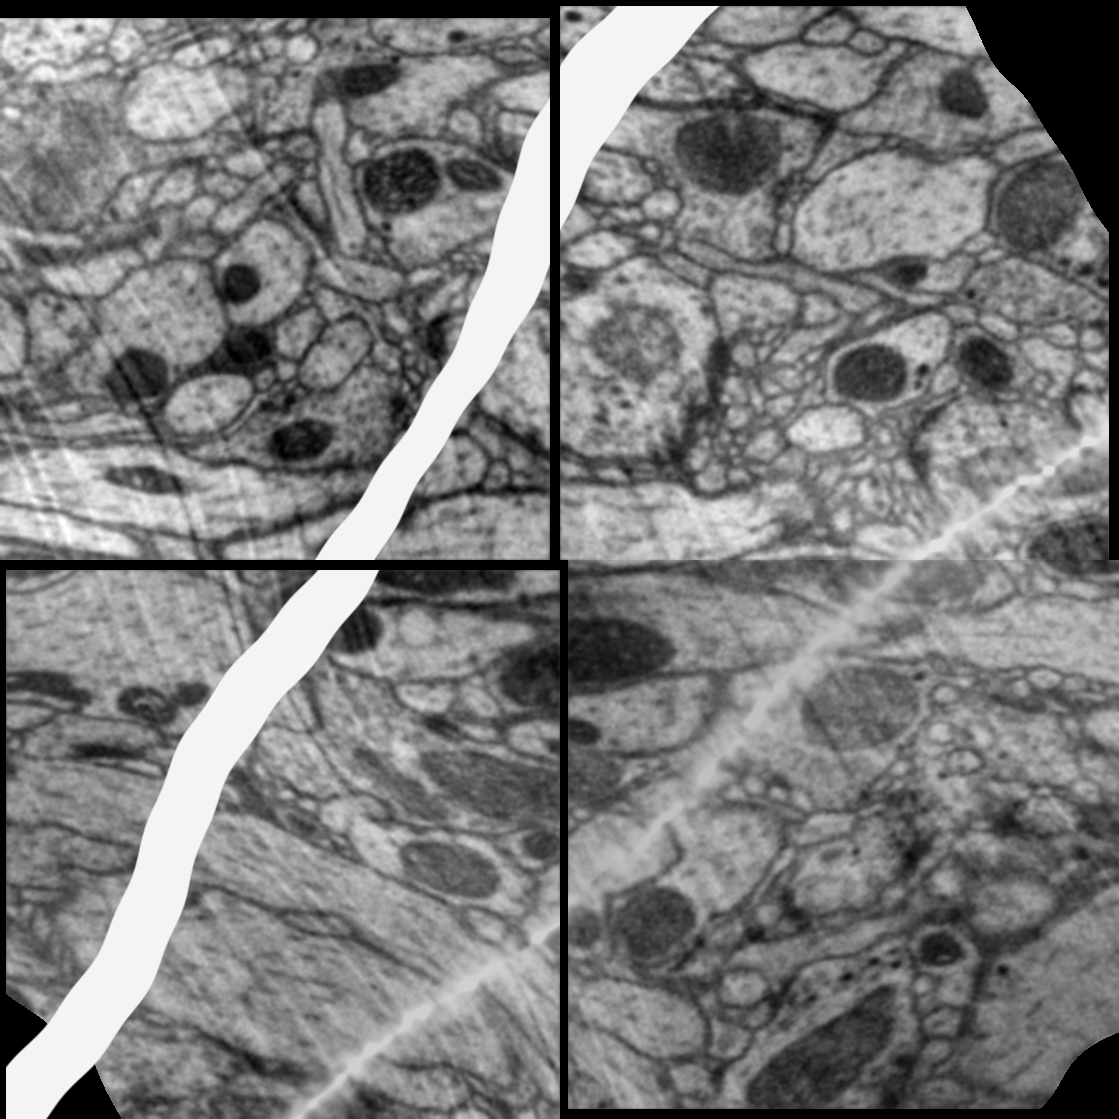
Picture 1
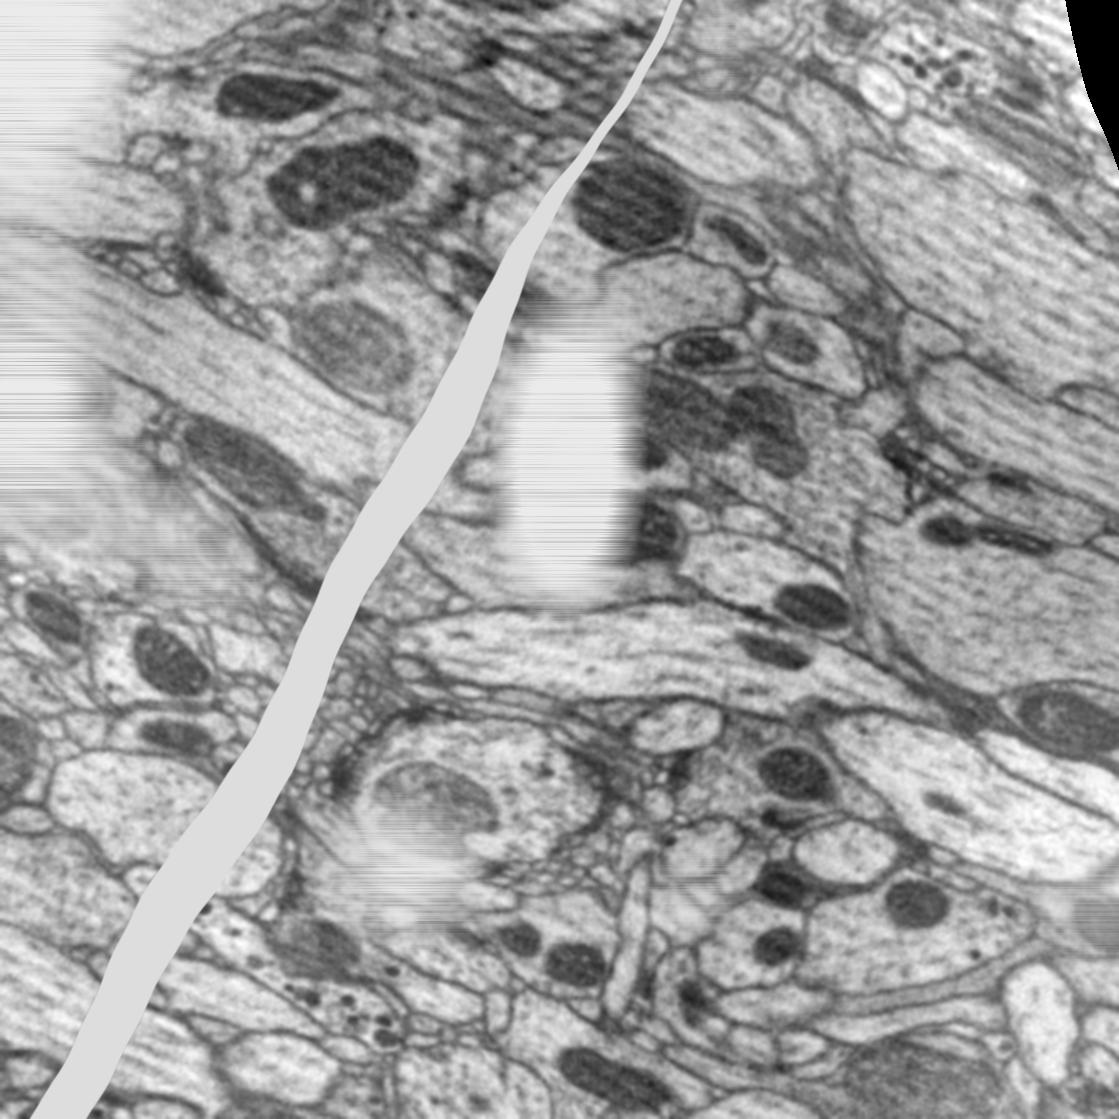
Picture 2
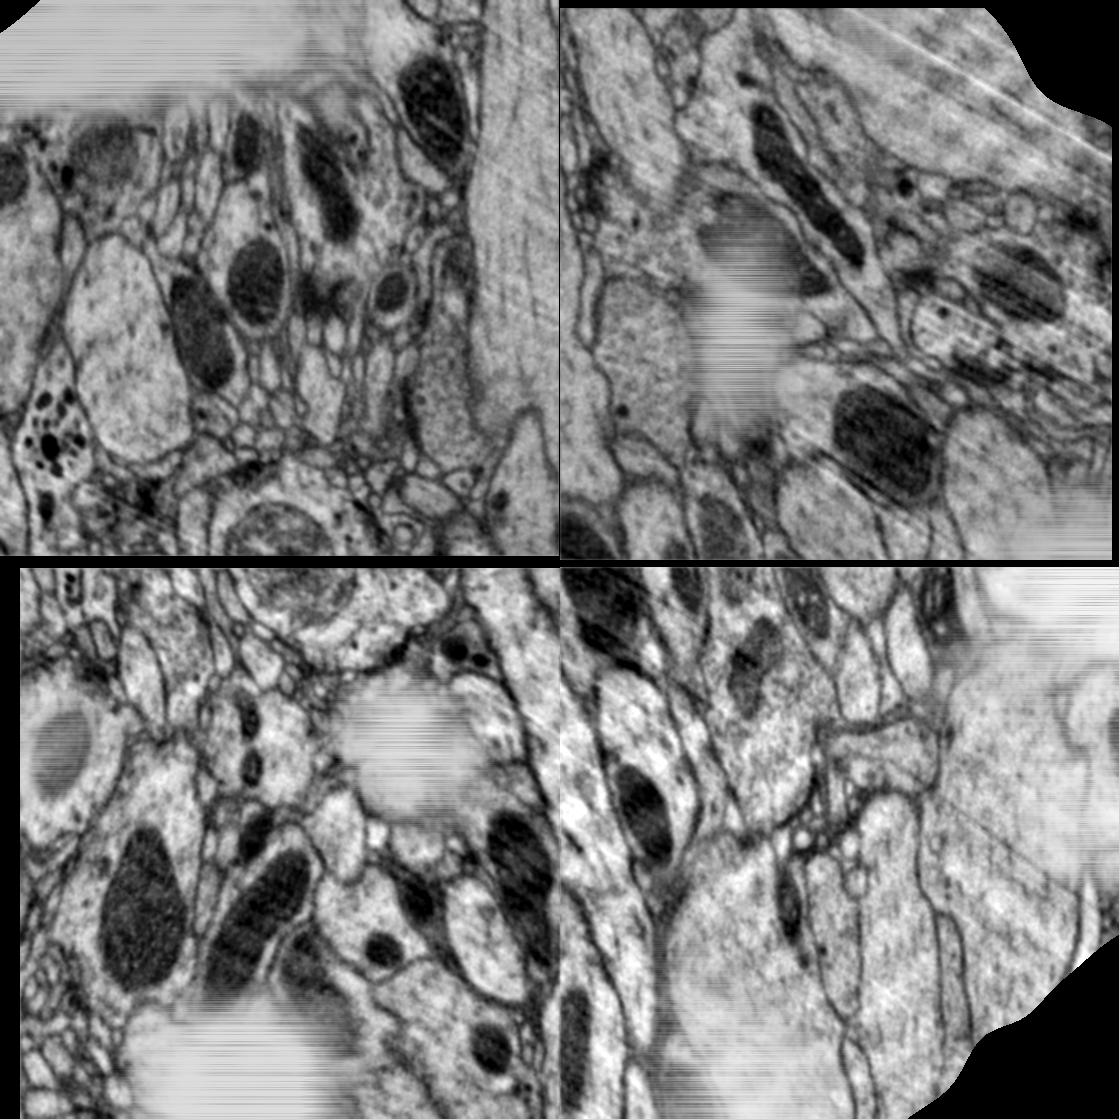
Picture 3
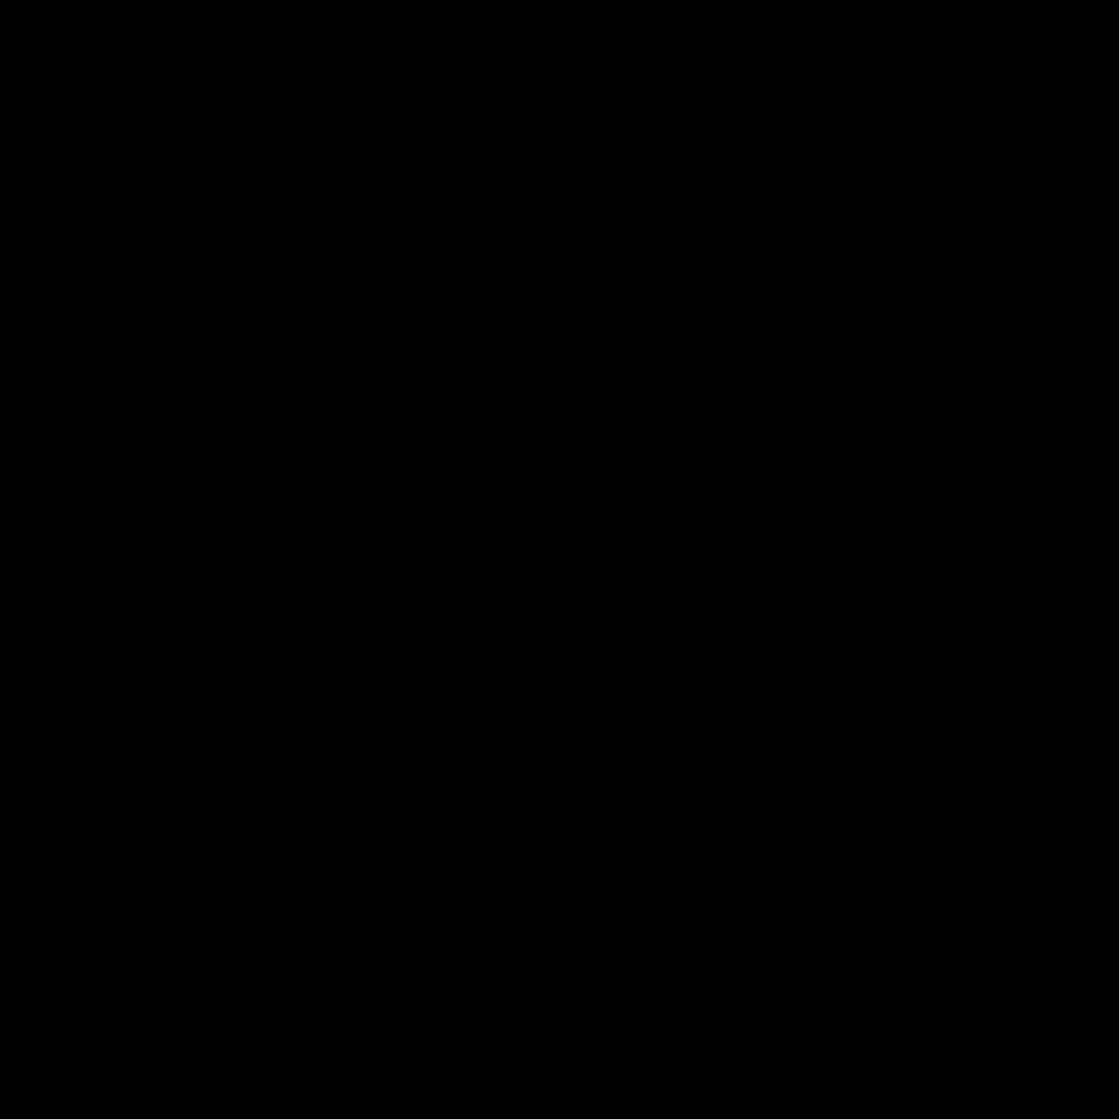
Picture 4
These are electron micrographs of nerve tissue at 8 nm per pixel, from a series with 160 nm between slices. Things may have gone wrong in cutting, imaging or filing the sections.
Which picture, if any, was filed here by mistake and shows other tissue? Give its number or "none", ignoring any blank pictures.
none

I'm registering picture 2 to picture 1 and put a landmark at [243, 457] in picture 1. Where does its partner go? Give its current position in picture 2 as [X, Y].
[829, 778]

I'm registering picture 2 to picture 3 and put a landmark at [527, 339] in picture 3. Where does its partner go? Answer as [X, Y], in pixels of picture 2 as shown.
[343, 470]

